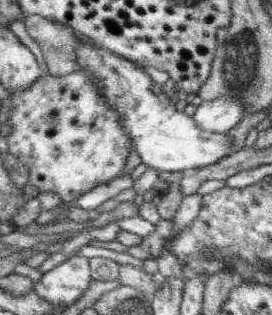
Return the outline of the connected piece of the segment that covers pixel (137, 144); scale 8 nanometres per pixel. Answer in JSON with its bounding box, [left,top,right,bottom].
[75,42,237,172]

